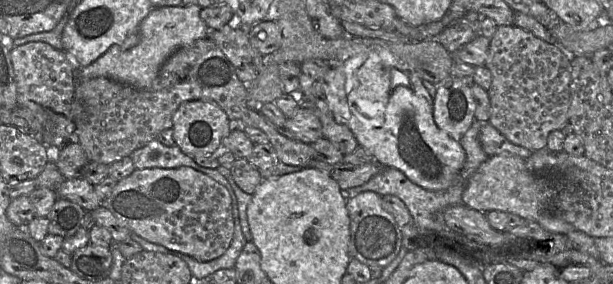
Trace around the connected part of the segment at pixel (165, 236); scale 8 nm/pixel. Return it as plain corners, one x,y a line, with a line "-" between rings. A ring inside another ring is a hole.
187,166
135,169
116,183
102,206
108,208
132,233
201,262
221,257
231,245
234,236
232,200
227,189
208,175

